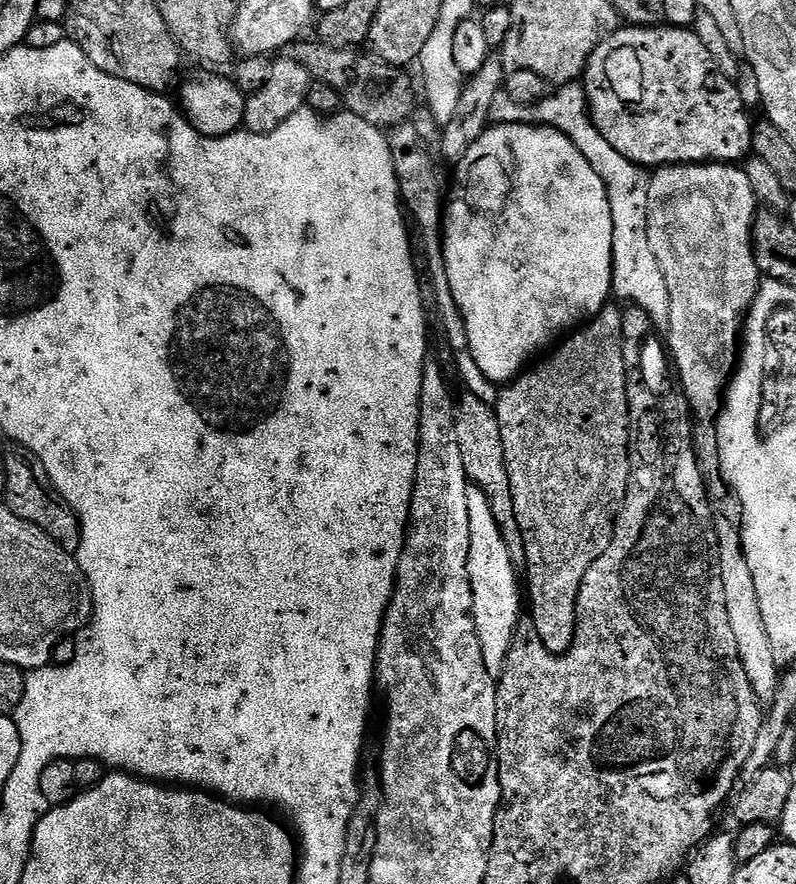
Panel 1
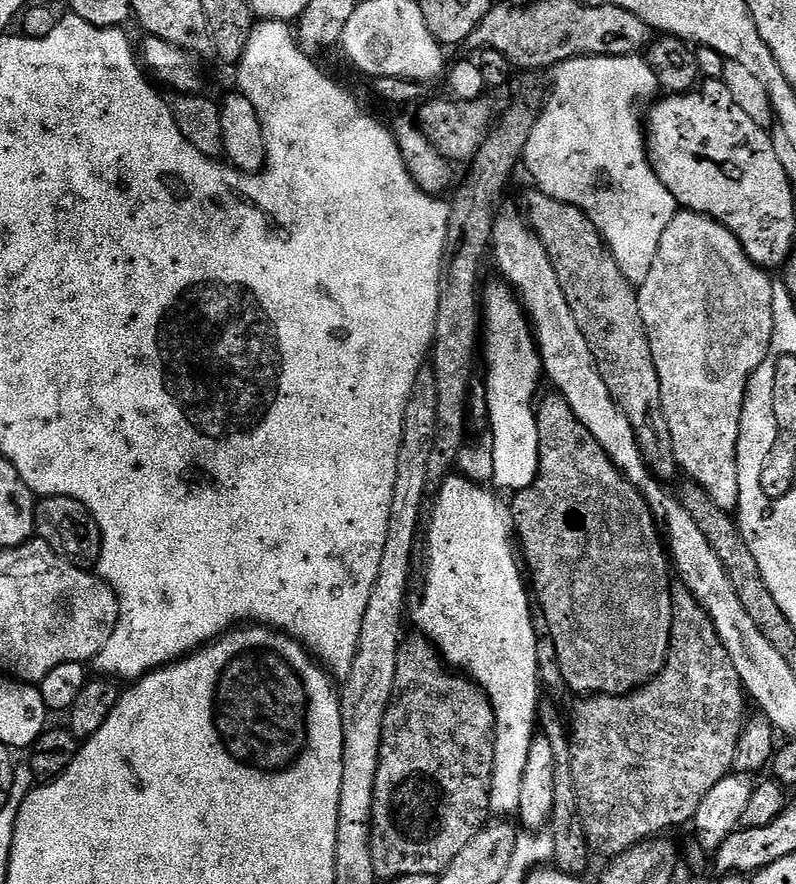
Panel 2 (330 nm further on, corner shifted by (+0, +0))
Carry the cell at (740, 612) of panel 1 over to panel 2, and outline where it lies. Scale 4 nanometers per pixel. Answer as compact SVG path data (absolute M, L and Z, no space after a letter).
M683 210L677 211L673 216L670 226L666 226L666 234L662 234L662 242L658 242L658 254L654 254L654 266L650 266L650 274L646 278L646 282L639 285L638 295L640 298L640 317L644 323L644 333L648 339L648 345L650 346L650 354L652 355L654 362L654 370L658 376L658 386L660 387L660 414L662 417L663 427L666 429L666 439L671 447L672 456L675 458L679 471L685 472L687 479L693 484L697 484L710 496L714 502L714 506L718 506L722 512L729 514L735 513L736 503L738 502L738 466L736 465L736 447L738 446L738 430L740 429L740 423L742 422L742 402L744 401L744 395L746 394L746 386L750 382L750 378L754 374L754 370L758 370L758 366L762 366L762 362L766 358L766 354L770 350L770 342L772 341L772 335L774 334L774 306L772 305L772 299L774 298L774 290L772 289L774 280L770 278L769 273L765 269L757 267L755 263L746 253L742 250L742 246L736 238L734 238L731 231L728 228L724 228L716 220L709 219L708 216L700 216L697 212L686 212Z

